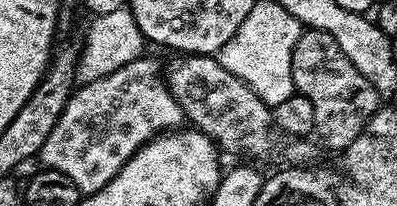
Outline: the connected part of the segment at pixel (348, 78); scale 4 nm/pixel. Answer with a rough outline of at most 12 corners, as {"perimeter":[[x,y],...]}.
{"perimeter":[[318,29],[293,52],[293,87],[320,144],[345,151],[376,89]]}

